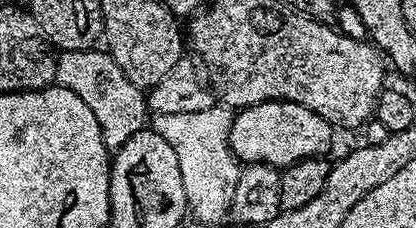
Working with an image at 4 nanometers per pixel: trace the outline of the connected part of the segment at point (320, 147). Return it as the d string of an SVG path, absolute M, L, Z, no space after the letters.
M264 100L262 104L253 104L250 108L240 109L234 115L228 141L231 151L238 161L245 164L269 164L272 168L280 170L303 158L328 153L328 148L333 144L333 132L335 133L334 125L319 118L319 114L307 110L307 106L296 104L290 100Z

